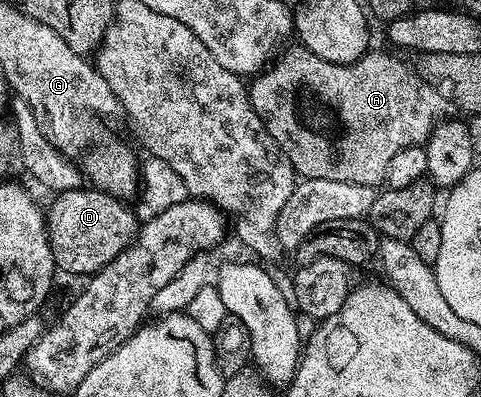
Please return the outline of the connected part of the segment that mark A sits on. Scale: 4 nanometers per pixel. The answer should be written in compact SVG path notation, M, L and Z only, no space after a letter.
M303 46L283 49L251 81L248 88L253 110L262 118L297 174L304 178L334 178L334 182L358 182L380 186L388 179L390 162L398 150L428 143L428 136L445 119L450 105L440 89L422 79L411 63L399 60L391 51L369 50L353 64L336 65L316 57Z

